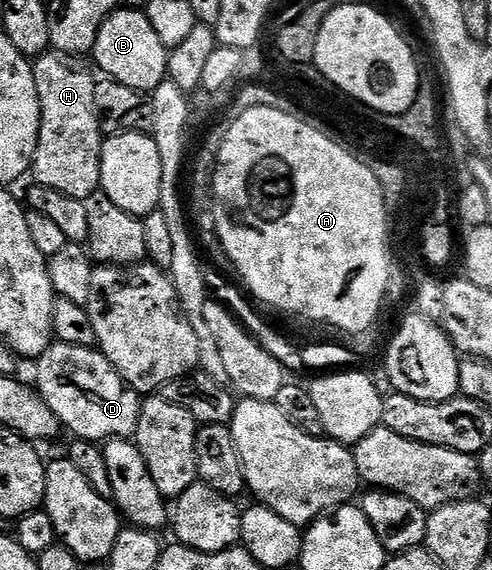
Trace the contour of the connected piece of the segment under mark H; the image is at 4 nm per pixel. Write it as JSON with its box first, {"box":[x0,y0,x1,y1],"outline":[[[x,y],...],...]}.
{"box":[30,50,106,201],"outline":[[[49,50],[31,61],[34,87],[38,89],[40,129],[30,176],[35,183],[58,190],[58,194],[85,201],[100,191],[100,155],[106,137],[100,131],[94,110],[97,81],[92,80],[80,60],[83,59],[71,52]]]}

